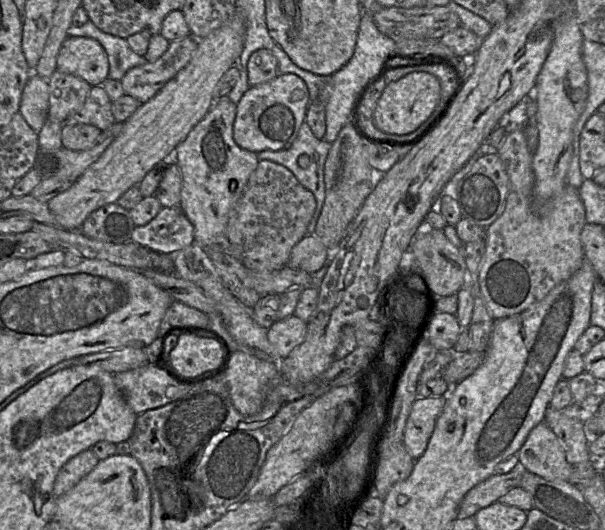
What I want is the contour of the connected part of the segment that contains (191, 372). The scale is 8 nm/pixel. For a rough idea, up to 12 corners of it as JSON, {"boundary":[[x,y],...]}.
{"boundary":[[182,335],[167,365],[197,376],[221,363],[214,339]]}

